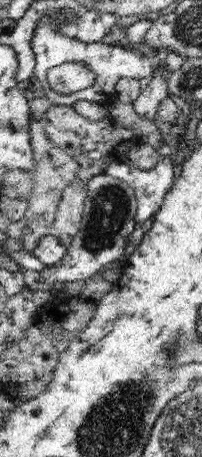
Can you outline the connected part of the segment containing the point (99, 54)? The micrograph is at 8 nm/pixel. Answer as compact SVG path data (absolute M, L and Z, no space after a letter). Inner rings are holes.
M49 25L38 26L38 31L34 36L34 51L36 54L37 64L34 68L34 75L42 83L42 87L45 91L45 98L49 99L53 105L65 104L73 105L79 101L87 101L91 104L108 106L109 103L117 98L117 83L122 78L135 78L141 79L145 76L153 74L154 61L149 55L143 53L141 50L127 50L123 47L123 43L120 45L117 39L112 41L100 40L93 44L81 43L75 39L69 39L61 33L53 33ZM62 64L77 64L85 67L87 71L93 75L93 82L79 90L79 92L73 92L63 96L55 92L48 81L48 70L54 66L61 66Z

